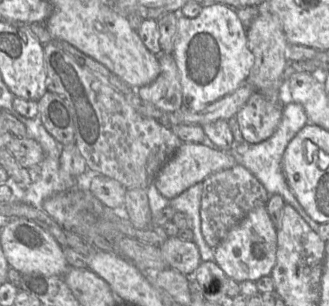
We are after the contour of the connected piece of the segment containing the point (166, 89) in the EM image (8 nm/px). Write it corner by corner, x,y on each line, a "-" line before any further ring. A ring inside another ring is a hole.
172,54
158,55
160,73
149,85
136,89
139,97
166,113
178,111
183,106
180,73

